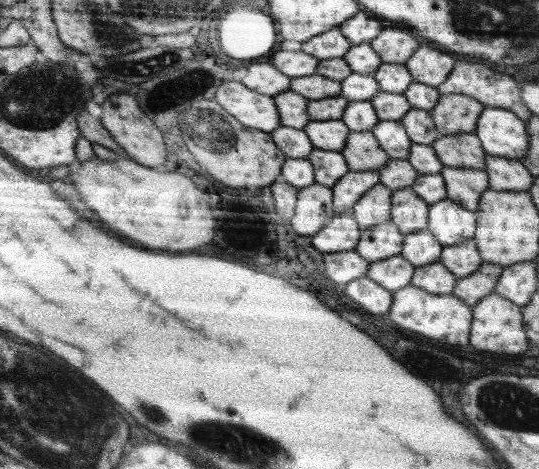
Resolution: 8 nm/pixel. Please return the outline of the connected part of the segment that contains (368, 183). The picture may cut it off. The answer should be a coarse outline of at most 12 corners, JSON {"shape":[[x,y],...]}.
{"shape":[[378,170],[349,171],[331,187],[334,213],[350,211],[380,182]]}

